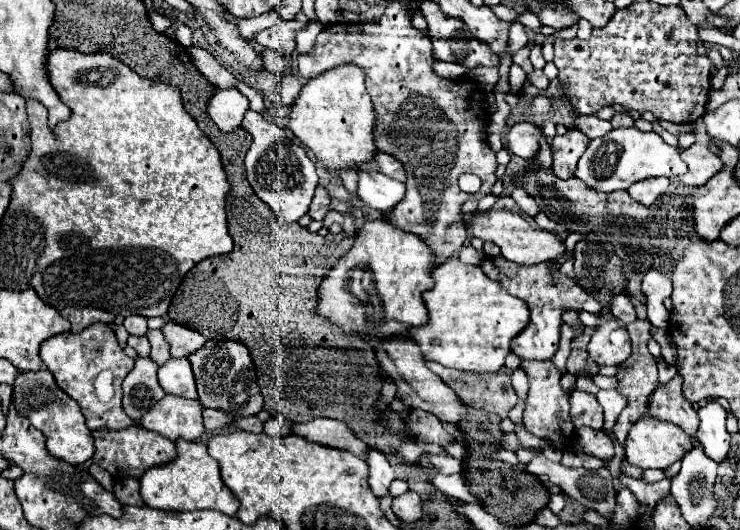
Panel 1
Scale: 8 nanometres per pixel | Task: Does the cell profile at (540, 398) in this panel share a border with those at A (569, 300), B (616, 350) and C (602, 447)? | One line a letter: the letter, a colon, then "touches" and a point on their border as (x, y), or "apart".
A: touches (537, 360)
B: apart
C: touches (574, 437)

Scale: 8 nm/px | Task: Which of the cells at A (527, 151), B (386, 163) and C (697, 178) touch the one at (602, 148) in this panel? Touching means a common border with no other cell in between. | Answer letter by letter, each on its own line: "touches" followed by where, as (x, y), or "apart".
A: apart
B: apart
C: touches (686, 165)

